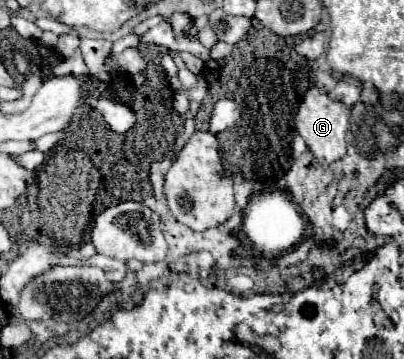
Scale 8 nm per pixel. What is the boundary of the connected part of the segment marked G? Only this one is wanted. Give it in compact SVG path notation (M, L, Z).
M315 86L307 90L307 94L303 96L303 102L299 104L299 110L295 114L295 130L297 134L305 140L309 152L313 154L313 158L327 168L329 164L333 164L335 160L345 156L347 150L347 132L349 132L349 114L351 110L341 104L341 102L333 102L327 94L321 94Z

